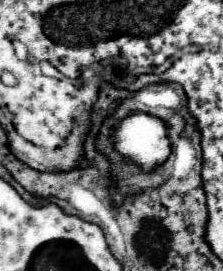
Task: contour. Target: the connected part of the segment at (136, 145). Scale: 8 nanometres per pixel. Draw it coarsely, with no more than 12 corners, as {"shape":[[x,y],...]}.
{"shape":[[125,118],[115,148],[151,170],[171,152],[163,122]]}

